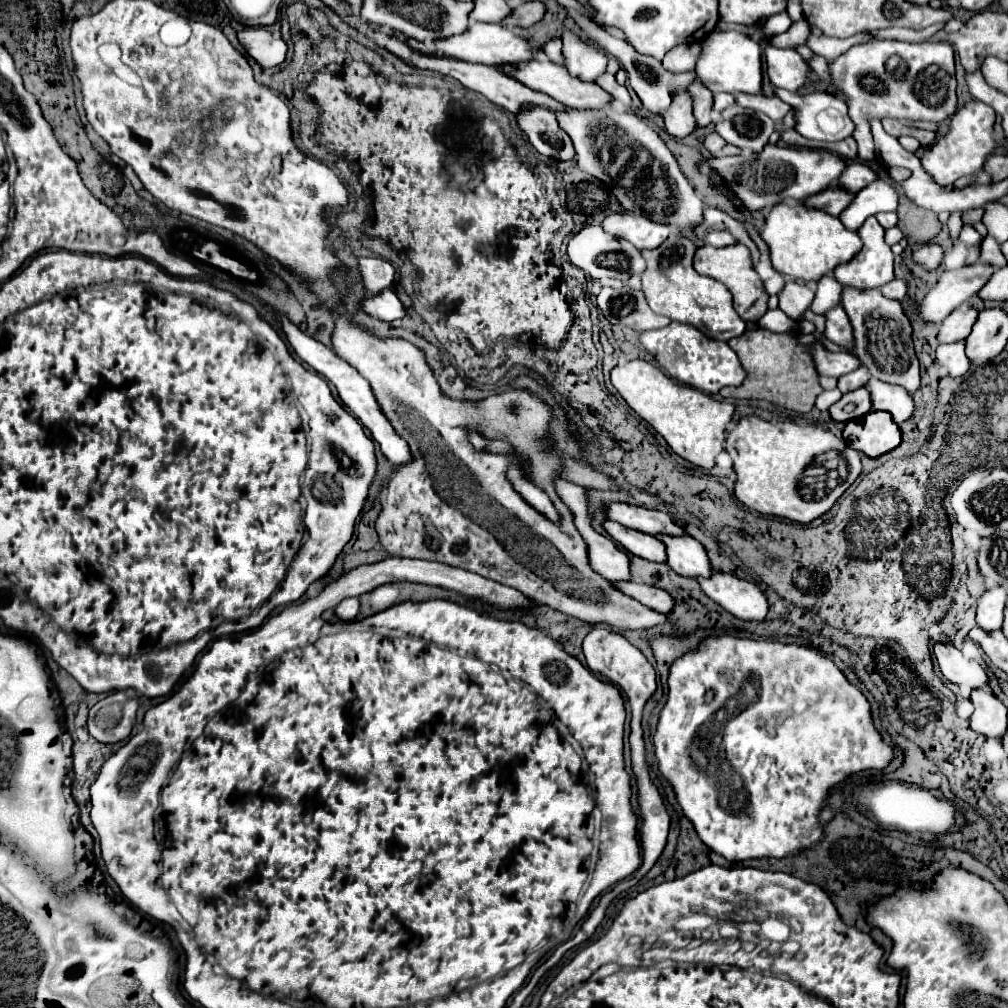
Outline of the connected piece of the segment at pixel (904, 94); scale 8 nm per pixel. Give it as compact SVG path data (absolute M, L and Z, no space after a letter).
M871 40L851 46L829 64L829 92L839 88L855 124L877 118L943 122L957 110L955 52L949 42L901 42Z

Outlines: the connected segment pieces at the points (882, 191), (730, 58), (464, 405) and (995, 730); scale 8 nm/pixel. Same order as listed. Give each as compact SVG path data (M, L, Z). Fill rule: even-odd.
M879 178L873 184L865 186L861 192L857 192L855 200L843 210L839 218L849 230L857 230L869 216L879 212L893 212L897 210L897 206L899 194L895 192L893 184Z
M715 30L709 34L707 42L701 44L703 52L695 66L697 80L705 82L711 92L729 92L729 94L761 94L761 46L741 32L721 32Z
M341 312L335 320L331 344L333 352L341 360L351 364L365 380L369 380L381 412L387 416L395 432L407 442L411 450L411 462L399 464L391 474L391 480L387 484L387 498L375 522L379 546L387 552L387 556L435 560L477 572L485 578L499 580L505 586L517 588L525 596L531 596L531 600L547 604L553 610L559 610L587 624L609 624L619 630L649 630L667 622L665 614L659 614L629 598L621 590L613 588L609 580L605 580L589 566L587 544L573 522L561 520L561 524L553 524L551 520L529 508L529 504L525 504L525 500L521 500L521 496L513 492L511 484L505 480L505 456L477 452L465 440L461 424L481 424L481 428L485 428L479 416L471 418L471 412L475 410L475 404L479 400L453 400L445 396L421 348L403 338L379 338L353 320L343 318Z
M989 686L973 690L971 702L975 706L971 728L987 738L1003 738L1003 734L1007 732L1007 708L993 694L993 690Z

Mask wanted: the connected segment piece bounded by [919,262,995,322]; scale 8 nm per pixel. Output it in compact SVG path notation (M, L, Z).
M983 262L961 266L957 270L947 270L925 296L919 308L921 318L925 322L943 322L945 316L959 308L969 296L977 294L993 272L995 266Z

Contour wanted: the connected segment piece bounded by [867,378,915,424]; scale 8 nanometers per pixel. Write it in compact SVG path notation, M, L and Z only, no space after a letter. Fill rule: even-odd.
M871 378L867 384L872 397L872 410L885 410L893 416L897 424L913 416L915 404L913 396L905 392L905 388L899 388L897 384L887 384L877 378Z

